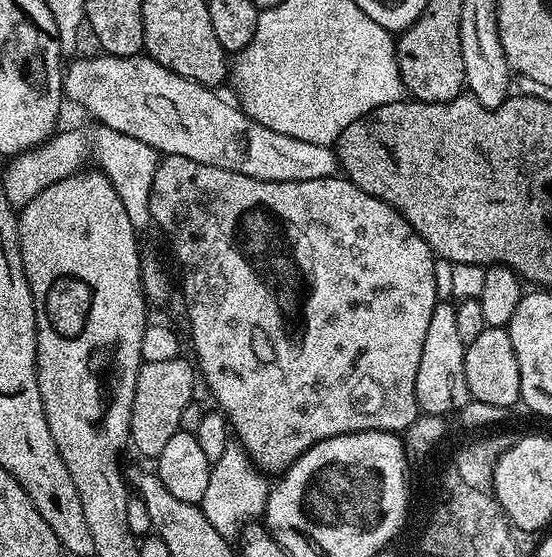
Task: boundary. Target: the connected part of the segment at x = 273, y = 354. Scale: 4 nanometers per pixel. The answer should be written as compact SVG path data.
M162 156L158 161L158 169L152 178L152 190L150 191L150 218L156 225L162 227L164 235L170 239L174 252L178 255L178 264L182 267L182 296L186 299L186 316L190 319L190 344L194 347L193 359L196 361L197 371L206 379L206 388L214 395L217 407L226 417L237 443L242 445L246 455L254 462L255 468L263 473L281 474L301 458L302 453L312 446L324 442L328 438L347 436L353 432L392 432L402 434L406 428L412 426L420 415L418 399L416 398L416 370L420 370L420 354L424 351L424 334L428 334L428 321L432 318L432 310L440 303L436 278L434 277L434 251L428 246L424 238L417 236L412 226L396 209L388 206L380 198L360 190L345 175L335 174L328 178L312 178L308 182L276 182L275 180L261 180L260 178L248 178L248 174L236 174L232 170L224 170L220 166L208 166L204 162L192 162L192 158L183 156Z

